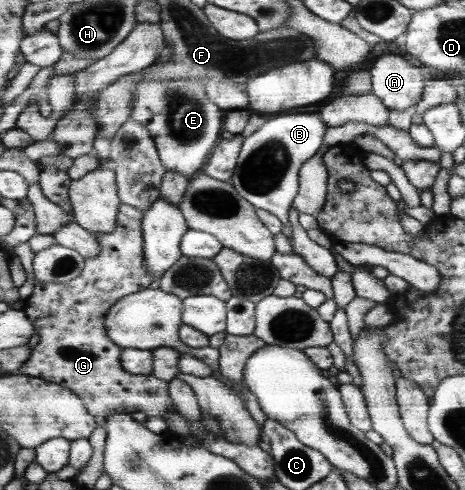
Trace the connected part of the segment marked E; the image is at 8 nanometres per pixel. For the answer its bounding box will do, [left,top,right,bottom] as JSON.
[131,78,222,178]

